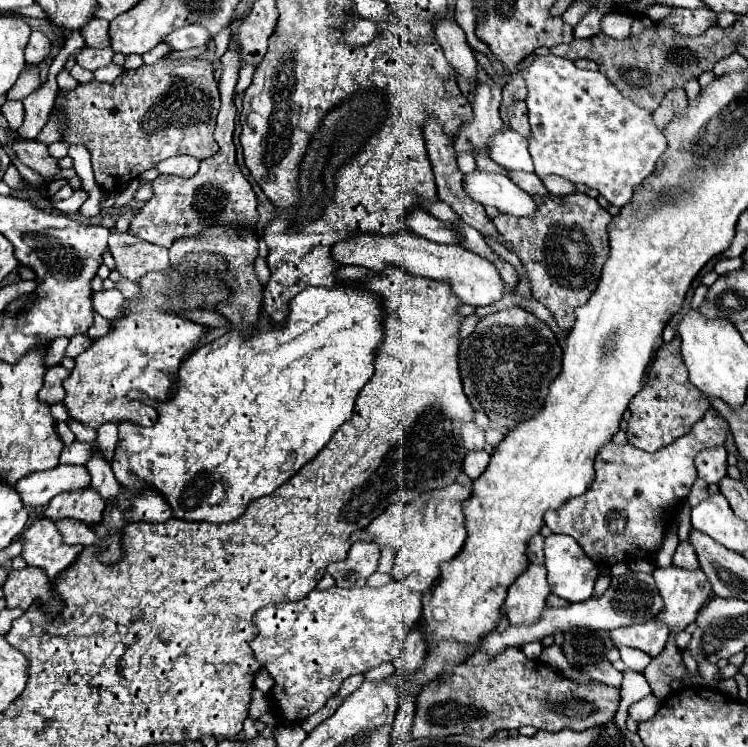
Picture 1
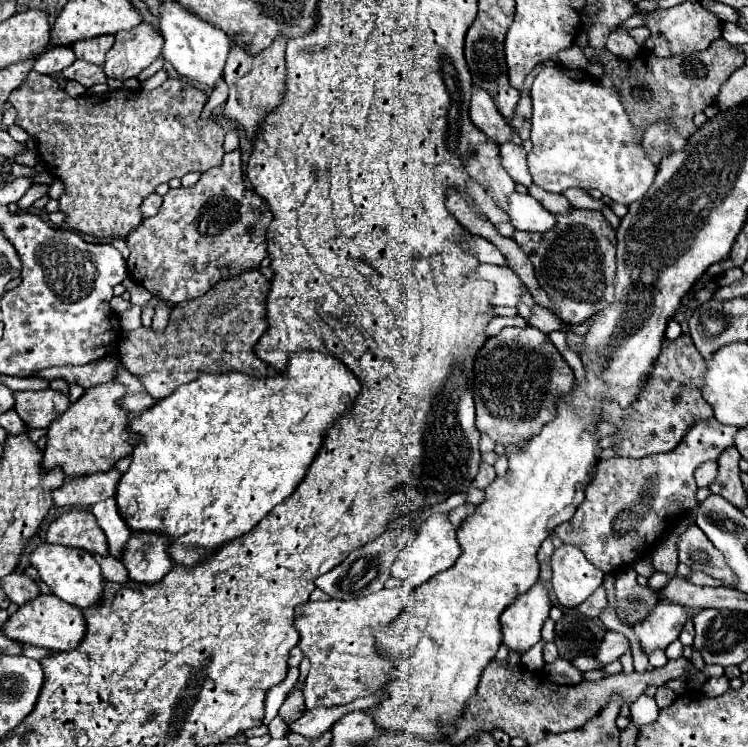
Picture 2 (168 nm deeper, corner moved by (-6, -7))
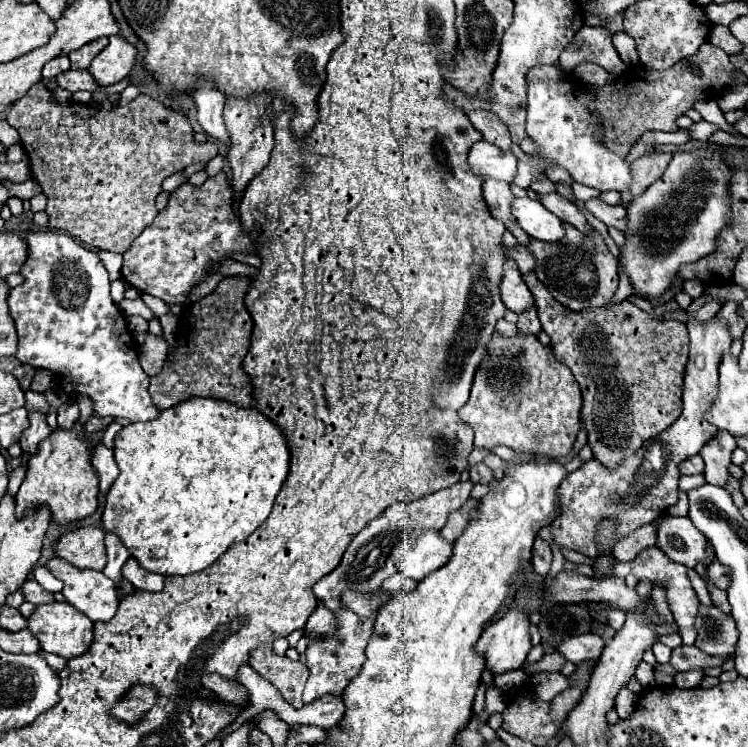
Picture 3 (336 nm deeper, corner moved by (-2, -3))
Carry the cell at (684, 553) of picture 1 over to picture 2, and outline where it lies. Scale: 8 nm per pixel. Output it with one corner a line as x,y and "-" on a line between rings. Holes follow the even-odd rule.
690,572
690,576
686,580
690,580
692,584
698,584
698,586
722,586
722,582
716,582
714,578
706,576
704,572

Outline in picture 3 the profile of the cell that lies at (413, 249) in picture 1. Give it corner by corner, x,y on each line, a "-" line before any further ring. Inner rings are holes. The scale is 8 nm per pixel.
510,258
504,264
504,278
500,284
500,292
502,292
502,300
504,300
506,308
516,314
522,314
522,310
534,306
532,292
524,284
518,266

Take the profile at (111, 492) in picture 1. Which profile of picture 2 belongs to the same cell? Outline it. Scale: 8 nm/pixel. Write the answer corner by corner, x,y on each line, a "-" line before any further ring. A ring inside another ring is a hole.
110,496
110,500
102,500
96,506
92,506
92,514
98,520
98,526
104,530
110,546
110,554
120,558
122,548
126,546
126,540
130,536
130,528
126,528
122,516
118,516
116,496

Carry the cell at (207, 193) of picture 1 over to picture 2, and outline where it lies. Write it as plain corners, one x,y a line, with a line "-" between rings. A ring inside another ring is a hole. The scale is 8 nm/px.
236,148
224,156
220,166
204,172
192,188
180,186
168,190
158,214
144,218
126,238
130,248
130,258
126,260
128,272
134,282
172,304
192,300
230,274
258,268
268,256
266,230
270,222
272,212
266,208
266,200
246,188
240,150
-
254,208
262,208
262,220
252,214

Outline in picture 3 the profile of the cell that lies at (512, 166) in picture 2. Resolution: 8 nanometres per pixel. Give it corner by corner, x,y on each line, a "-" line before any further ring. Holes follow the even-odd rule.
476,142
468,152
468,164
470,170
480,176
482,180
494,178
494,180
506,180
512,182
516,176
516,158
510,152
498,150
494,144
488,142

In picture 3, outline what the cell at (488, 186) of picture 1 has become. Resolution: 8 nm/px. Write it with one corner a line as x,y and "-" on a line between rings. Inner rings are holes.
514,198
512,214
518,226
532,238
542,242
558,242
564,236
562,220
548,212
538,200

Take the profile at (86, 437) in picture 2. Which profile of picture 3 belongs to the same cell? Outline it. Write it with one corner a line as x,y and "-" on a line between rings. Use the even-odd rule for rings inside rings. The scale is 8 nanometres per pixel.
76,424
72,430
54,430
42,444
40,452
28,460
26,478
16,494
16,514
18,518
26,514
30,508
46,506
50,510
50,518
68,526
78,522
98,508
98,478
94,468
90,466
92,448
84,446
84,436
80,434
82,426

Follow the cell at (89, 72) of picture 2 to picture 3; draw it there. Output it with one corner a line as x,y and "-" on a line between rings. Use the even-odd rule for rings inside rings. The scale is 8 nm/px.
66,70
56,76
56,84
60,88
66,88
68,92
78,92
78,90
96,92
96,90
100,90
100,86
96,84
96,80
90,76
88,70

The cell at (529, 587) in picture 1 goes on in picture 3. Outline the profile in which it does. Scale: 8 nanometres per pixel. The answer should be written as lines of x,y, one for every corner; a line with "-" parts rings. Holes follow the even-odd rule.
518,606
510,608
498,622
492,622
476,642
476,652
484,656
486,668
498,676
524,666
530,652
528,614

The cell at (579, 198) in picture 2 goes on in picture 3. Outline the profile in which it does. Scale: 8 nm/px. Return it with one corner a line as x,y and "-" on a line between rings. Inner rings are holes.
592,198
586,202
586,208
602,220
606,226
614,226
620,232
626,232
626,208
624,206
608,206
598,198

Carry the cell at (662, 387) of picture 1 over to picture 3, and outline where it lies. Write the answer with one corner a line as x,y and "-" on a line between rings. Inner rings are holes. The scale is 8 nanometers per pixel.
526,274
524,276
524,282
526,286
530,288
530,292
534,294
534,300
536,300
536,310
538,310
538,318
540,322
544,324
542,330
550,336
550,348
554,352
554,358
562,364
566,364
576,382
580,384
580,390
582,390
582,410
580,410
580,418
584,422
584,428
588,432
588,444
594,452
594,458
600,462
600,464
606,464
608,468
616,468
626,456
634,454
642,442
658,436
660,432
664,432
672,422
678,420
678,416
682,414
682,382
684,382
684,368
686,368
686,362
688,362
688,332
686,332
686,324
678,322
678,320
666,320
666,318
652,318
648,314
644,314
644,310
636,308
634,304
630,304
628,300
622,300
618,304
612,304
612,306
602,306
602,308
584,308
582,312
574,312
562,304
558,304
558,300
554,300
554,296
550,296
550,292
546,290
546,286
534,276
534,274

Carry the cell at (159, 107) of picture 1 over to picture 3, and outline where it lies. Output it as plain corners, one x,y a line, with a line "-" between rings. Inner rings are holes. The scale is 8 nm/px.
36,84
26,96
10,106
6,120
18,130
32,176
48,198
48,228
66,232
80,238
84,244
116,254
124,254
134,238
156,218
156,196
162,192
164,178
196,162
208,164
218,154
214,142
194,142
192,128
184,114
164,108
146,94
140,94
126,106
114,106
106,112
98,104
56,104
50,98
50,90

